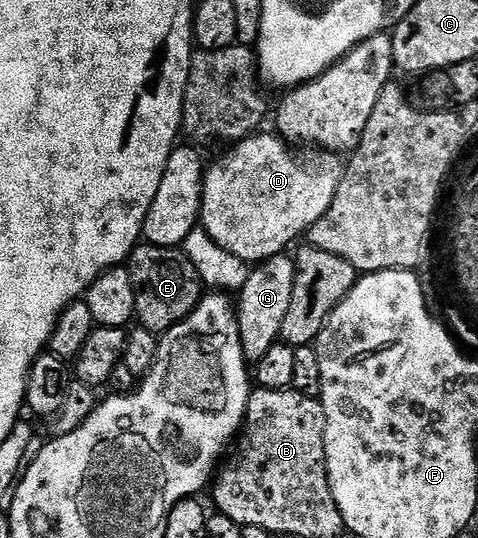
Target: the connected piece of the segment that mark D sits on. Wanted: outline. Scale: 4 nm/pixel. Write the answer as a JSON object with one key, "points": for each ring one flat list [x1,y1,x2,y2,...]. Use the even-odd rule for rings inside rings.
{"points":[[271,131,263,132,245,136,235,146,229,147,232,149,221,158,220,164,213,168,211,165,205,171,204,193,200,203,199,223,210,238,252,266,270,259,271,256,287,253,288,247,299,236,301,239,314,226,314,222,318,222,318,218,326,214,326,210,330,210,346,167,345,161,339,155,324,154,315,168,314,165,299,160,294,153,288,152,290,144,283,136]]}

